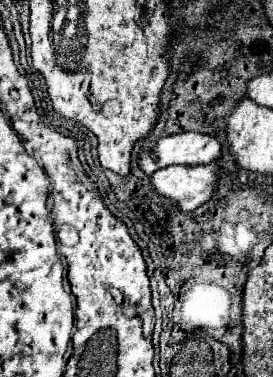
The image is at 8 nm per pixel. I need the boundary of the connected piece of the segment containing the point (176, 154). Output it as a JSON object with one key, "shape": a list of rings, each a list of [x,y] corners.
{"shape":[[[182,132],[158,138],[156,144],[142,148],[138,156],[138,166],[148,176],[160,168],[182,164],[198,166],[210,164],[220,156],[220,144],[216,138],[200,132]]]}

